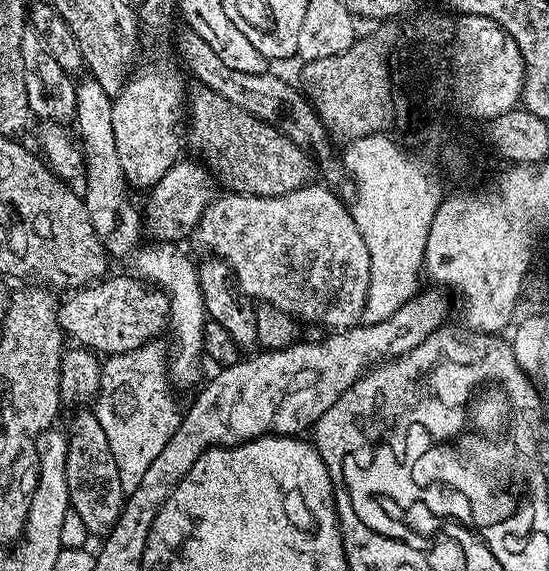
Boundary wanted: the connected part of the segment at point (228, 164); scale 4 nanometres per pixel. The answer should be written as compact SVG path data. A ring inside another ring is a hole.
M195 85L192 91L190 88L189 127L190 123L192 145L204 155L206 166L218 178L219 175L223 178L228 192L281 197L312 182L313 163L307 152L295 145L274 122L256 119L213 89L202 85Z

